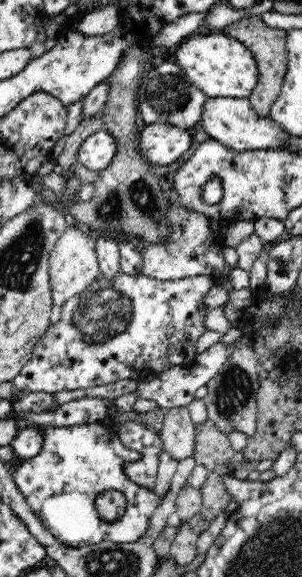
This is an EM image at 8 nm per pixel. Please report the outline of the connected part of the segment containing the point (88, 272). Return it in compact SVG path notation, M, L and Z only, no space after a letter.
M76 225L69 226L55 242L50 254L50 286L53 307L63 309L67 300L86 292L100 276L95 240Z

